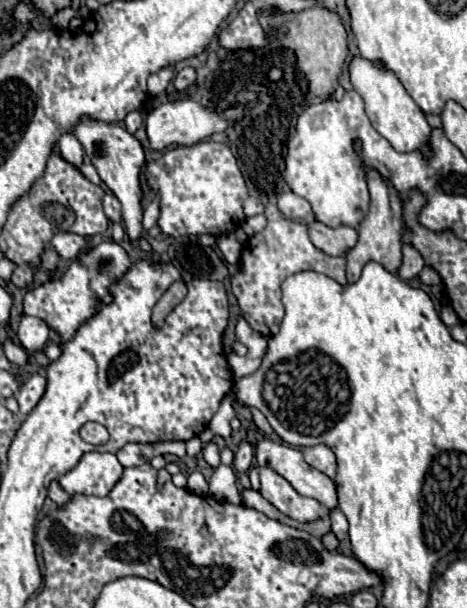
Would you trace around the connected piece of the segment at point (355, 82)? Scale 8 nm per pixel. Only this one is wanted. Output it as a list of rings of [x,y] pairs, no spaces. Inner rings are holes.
[[[354,57],[348,65],[348,73],[350,73],[352,87],[364,99],[366,115],[368,115],[372,127],[382,137],[386,137],[396,151],[408,153],[408,151],[420,149],[426,155],[430,155],[426,149],[426,141],[430,137],[430,125],[428,125],[424,113],[420,111],[420,107],[414,103],[414,99],[406,93],[406,89],[398,81],[398,77],[390,69],[386,69],[382,61],[370,61],[364,57]]]

